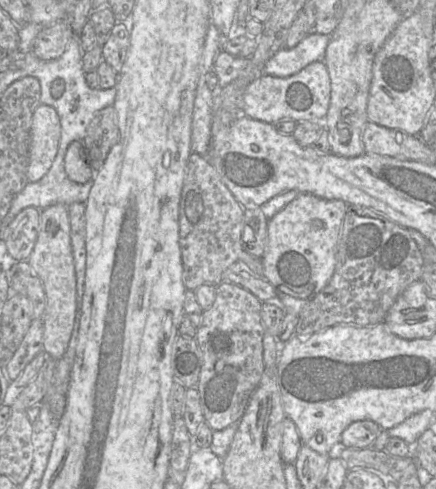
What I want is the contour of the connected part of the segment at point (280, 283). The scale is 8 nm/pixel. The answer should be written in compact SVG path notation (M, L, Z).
M301 193L268 221L268 235L266 238L264 254L261 258L263 277L274 287L277 299L282 303L285 313L299 315L304 306L306 306L330 281L336 266L338 240L347 211L348 205L342 200L326 200L310 193Z

